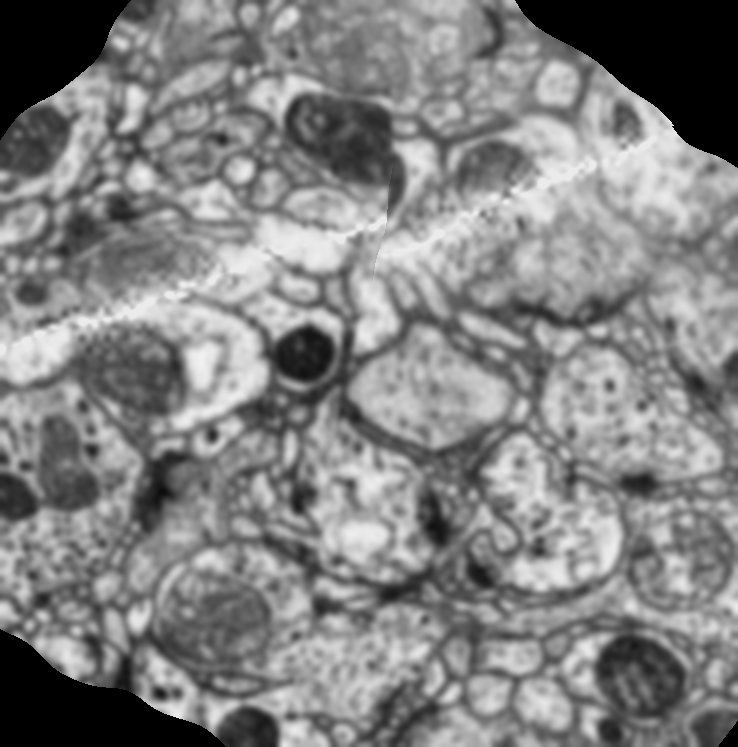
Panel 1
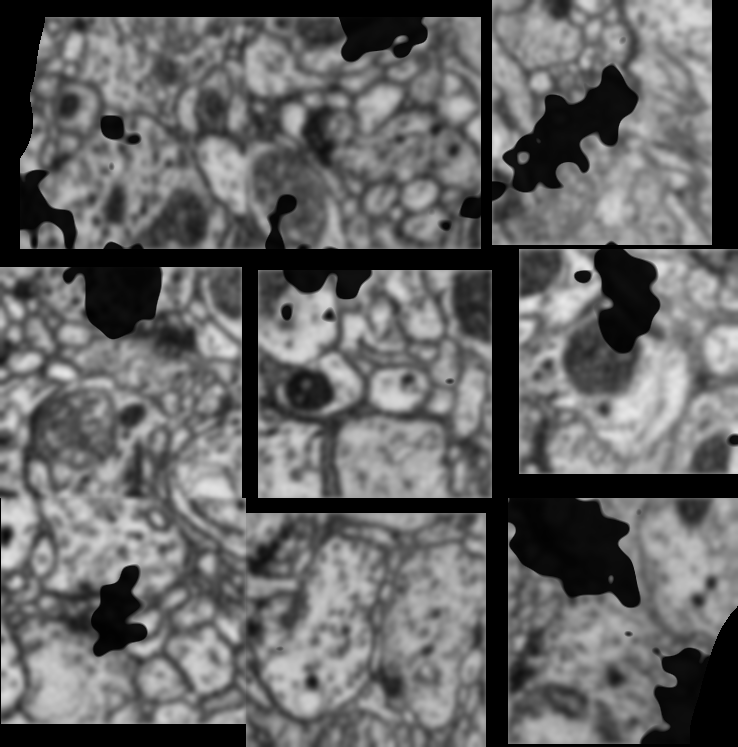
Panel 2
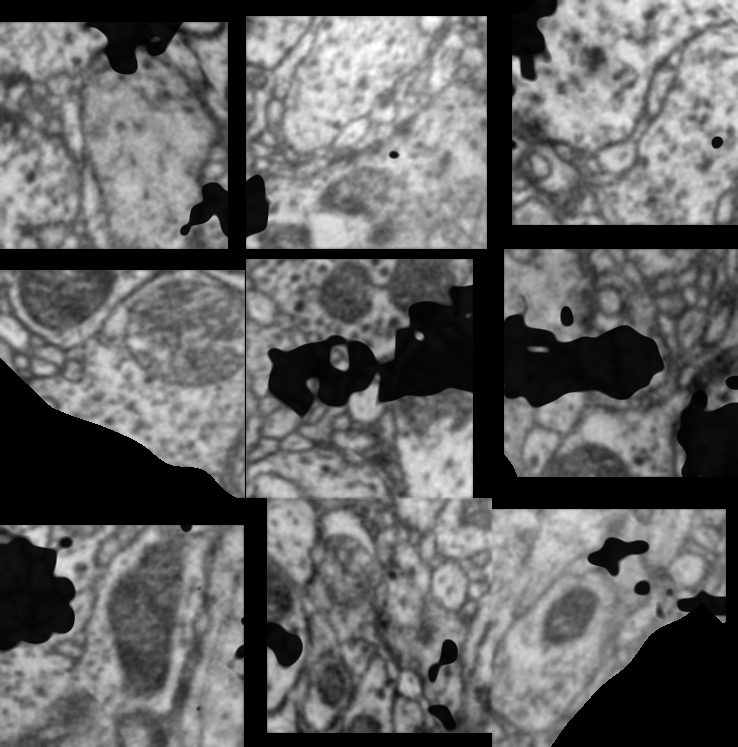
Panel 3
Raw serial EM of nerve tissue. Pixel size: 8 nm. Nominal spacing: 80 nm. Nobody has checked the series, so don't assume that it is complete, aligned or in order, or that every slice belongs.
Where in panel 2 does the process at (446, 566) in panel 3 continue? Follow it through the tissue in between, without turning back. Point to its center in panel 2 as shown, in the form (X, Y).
(377, 106)

